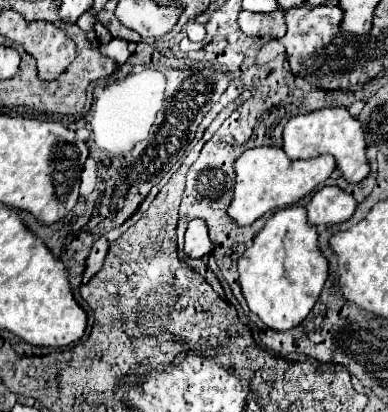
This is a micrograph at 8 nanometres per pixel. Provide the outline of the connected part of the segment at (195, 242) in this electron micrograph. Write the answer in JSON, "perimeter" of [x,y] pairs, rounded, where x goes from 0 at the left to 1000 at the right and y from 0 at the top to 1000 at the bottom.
{"perimeter":[[[495,532],[479,556],[479,590],[474,590],[474,614],[479,624],[526,624],[546,614],[552,590],[536,570],[536,546],[521,532]]]}

